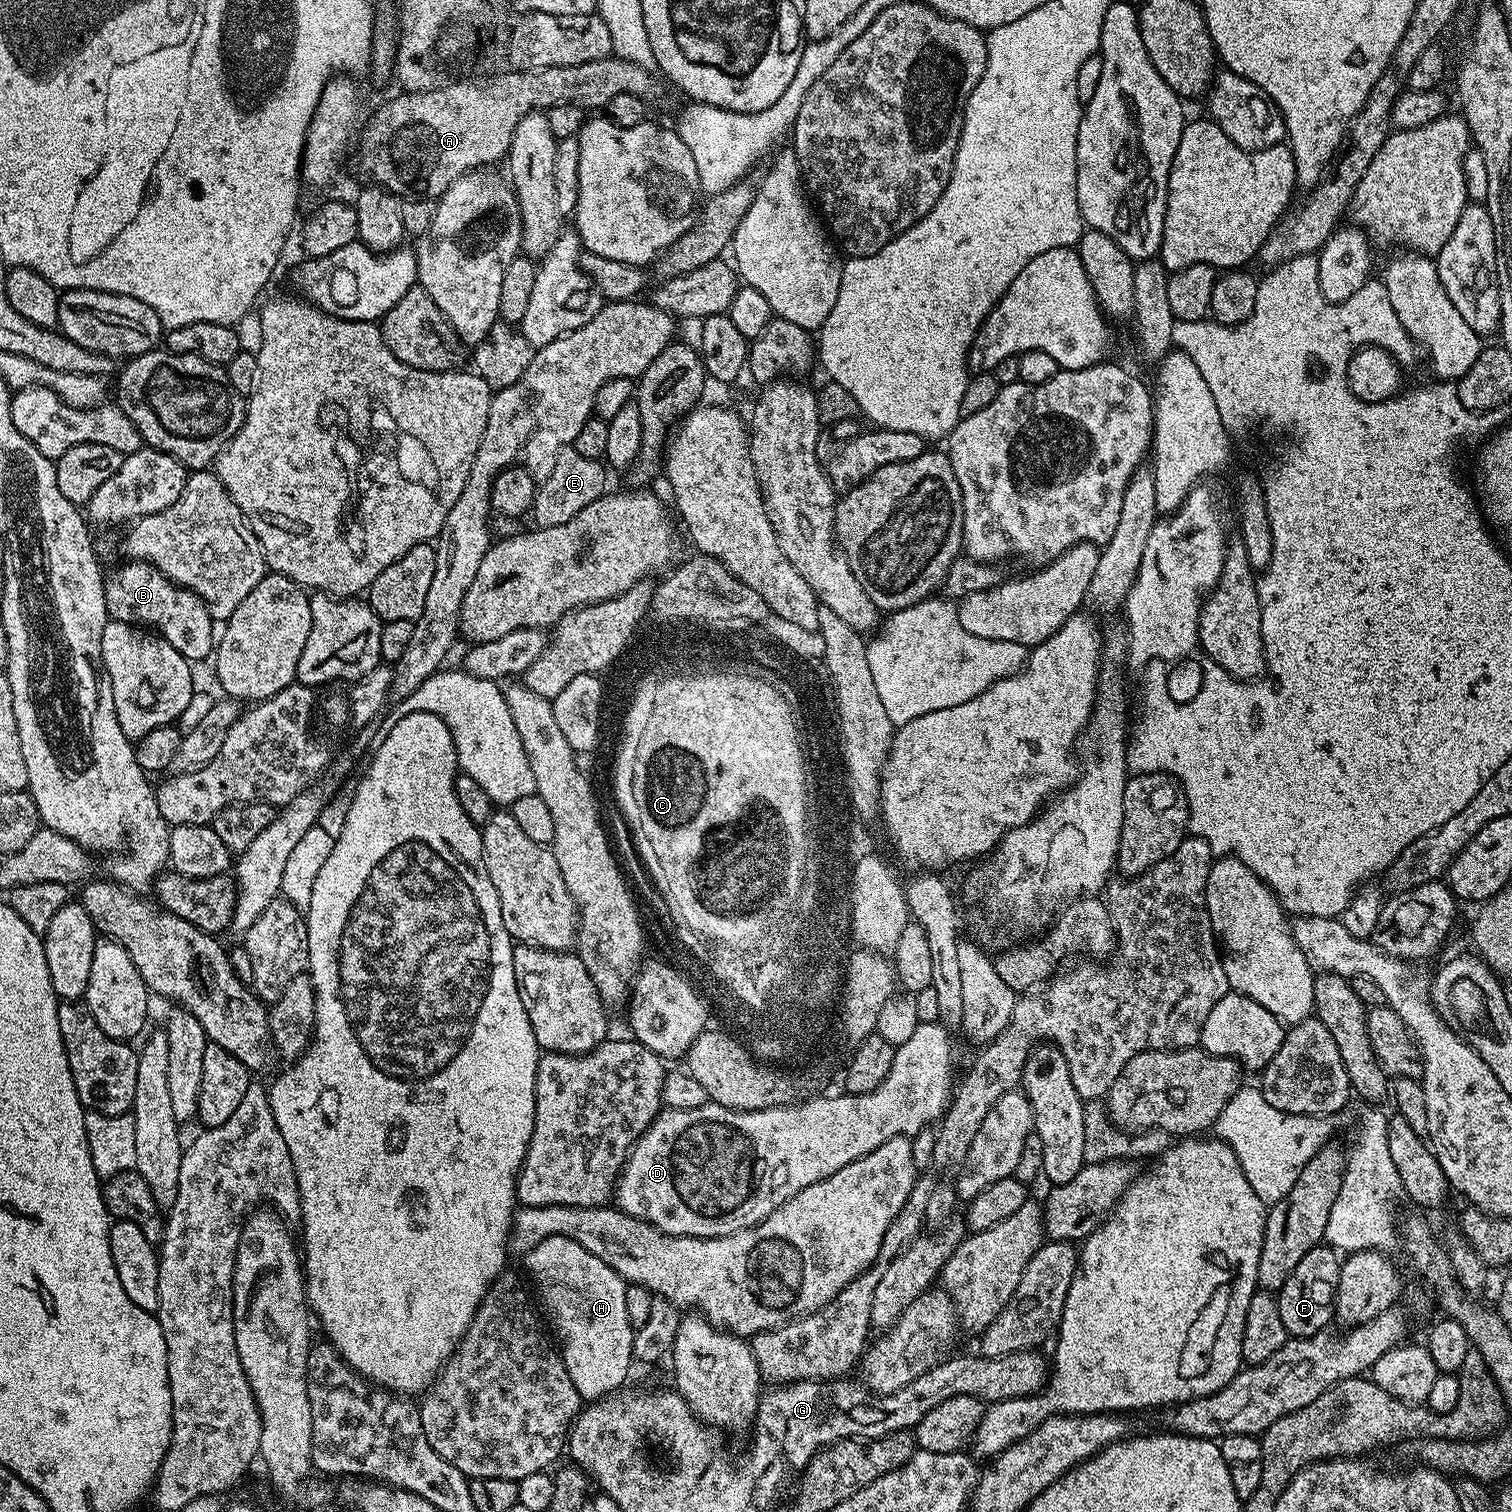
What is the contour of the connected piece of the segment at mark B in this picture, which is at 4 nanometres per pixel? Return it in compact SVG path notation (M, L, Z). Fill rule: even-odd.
M143 560L124 562L116 572L116 581L105 583L106 610L109 617L127 624L144 625L155 630L160 637L178 654L182 654L192 664L192 691L201 692L216 698L221 695L220 683L215 667L204 659L214 652L214 621L208 612L208 606L195 596L189 588L182 588L173 580L165 578L152 564ZM200 660L200 661L196 661Z

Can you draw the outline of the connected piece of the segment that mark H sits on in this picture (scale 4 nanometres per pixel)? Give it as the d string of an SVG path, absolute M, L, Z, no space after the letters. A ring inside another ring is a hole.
M551 1236L538 1246L534 1246L523 1257L536 1288L540 1291L540 1300L552 1319L552 1328L556 1331L558 1351L564 1360L566 1374L578 1390L581 1398L588 1402L599 1401L600 1397L609 1395L621 1387L628 1376L628 1367L634 1364L632 1354L632 1333L634 1331L630 1318L626 1318L626 1290L628 1284L602 1258L594 1258L586 1246L578 1246L565 1236Z

